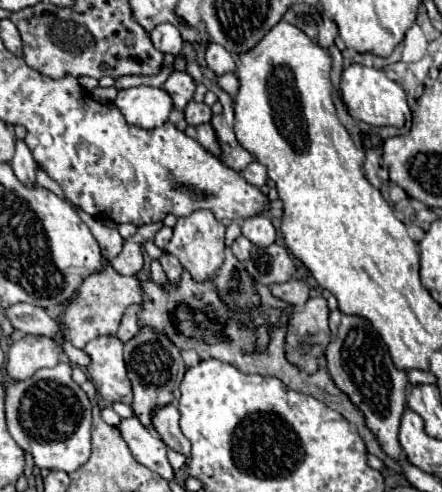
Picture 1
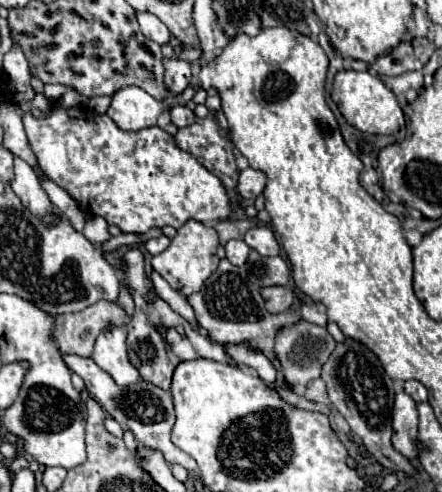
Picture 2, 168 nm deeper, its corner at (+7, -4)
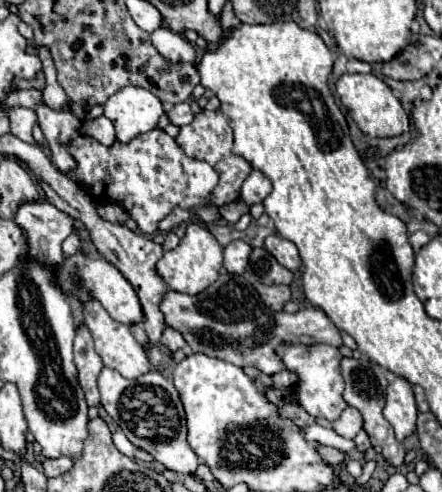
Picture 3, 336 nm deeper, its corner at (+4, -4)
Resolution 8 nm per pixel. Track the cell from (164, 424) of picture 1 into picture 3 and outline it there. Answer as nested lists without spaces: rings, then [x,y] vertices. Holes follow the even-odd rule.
[[[104,367],[98,377],[100,403],[104,411],[118,423],[124,435],[140,449],[148,451],[158,463],[170,471],[194,473],[198,457],[186,443],[186,419],[176,387],[156,371],[140,375],[138,379],[126,379],[114,369]]]

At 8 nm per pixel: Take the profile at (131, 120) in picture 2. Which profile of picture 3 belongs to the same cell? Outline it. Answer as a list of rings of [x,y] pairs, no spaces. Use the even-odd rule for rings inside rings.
[[[134,85],[122,87],[104,105],[104,115],[112,121],[116,137],[122,143],[132,141],[136,135],[152,131],[158,125],[162,113],[162,101],[148,89]]]

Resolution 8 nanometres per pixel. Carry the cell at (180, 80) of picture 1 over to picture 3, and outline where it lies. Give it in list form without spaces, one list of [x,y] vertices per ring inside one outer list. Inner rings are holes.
[[[160,27],[152,33],[152,43],[158,53],[170,63],[196,63],[196,49],[180,33],[174,33],[166,27]]]

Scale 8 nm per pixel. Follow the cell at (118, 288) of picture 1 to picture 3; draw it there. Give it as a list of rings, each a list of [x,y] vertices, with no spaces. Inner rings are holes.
[[[86,323],[76,327],[74,339],[74,363],[78,369],[78,383],[86,395],[88,405],[100,405],[100,395],[96,387],[96,377],[104,367],[98,353],[94,351],[94,339],[86,327]]]

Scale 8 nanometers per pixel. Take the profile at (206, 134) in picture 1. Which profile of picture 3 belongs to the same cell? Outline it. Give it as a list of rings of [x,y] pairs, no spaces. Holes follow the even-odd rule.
[[[220,109],[218,111],[204,111],[200,115],[194,115],[194,121],[190,125],[180,127],[176,143],[180,145],[180,149],[188,157],[194,157],[194,159],[210,163],[216,169],[216,173],[220,175],[220,181],[218,181],[218,185],[214,189],[214,195],[212,195],[212,205],[220,207],[224,203],[240,199],[240,185],[248,177],[252,167],[250,167],[250,163],[246,159],[232,153],[232,143],[234,143],[232,141],[232,129],[230,129],[230,125],[226,121],[226,115]]]

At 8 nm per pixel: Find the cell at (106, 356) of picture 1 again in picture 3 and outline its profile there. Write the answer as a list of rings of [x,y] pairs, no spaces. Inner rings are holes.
[[[90,301],[90,303],[84,305],[84,317],[86,317],[86,325],[88,325],[88,329],[90,329],[92,337],[94,337],[96,353],[100,355],[104,367],[116,369],[126,379],[136,379],[136,377],[140,377],[140,375],[144,375],[146,371],[152,369],[150,363],[146,367],[146,361],[148,361],[146,353],[142,349],[142,345],[136,341],[136,337],[132,335],[130,327],[124,325],[124,323],[114,321],[98,301]]]

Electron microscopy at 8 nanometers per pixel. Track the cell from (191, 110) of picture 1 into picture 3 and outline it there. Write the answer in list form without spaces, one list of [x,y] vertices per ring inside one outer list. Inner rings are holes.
[[[188,101],[178,103],[178,105],[174,105],[172,109],[168,109],[168,117],[170,117],[170,123],[174,123],[174,125],[178,125],[178,127],[188,125],[188,123],[194,119]]]

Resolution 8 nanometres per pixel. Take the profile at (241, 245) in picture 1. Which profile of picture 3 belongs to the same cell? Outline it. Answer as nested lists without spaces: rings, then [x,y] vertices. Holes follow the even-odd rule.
[[[232,241],[226,249],[224,249],[224,267],[228,269],[228,273],[244,273],[246,265],[248,265],[248,257],[250,257],[252,247],[244,241]]]

